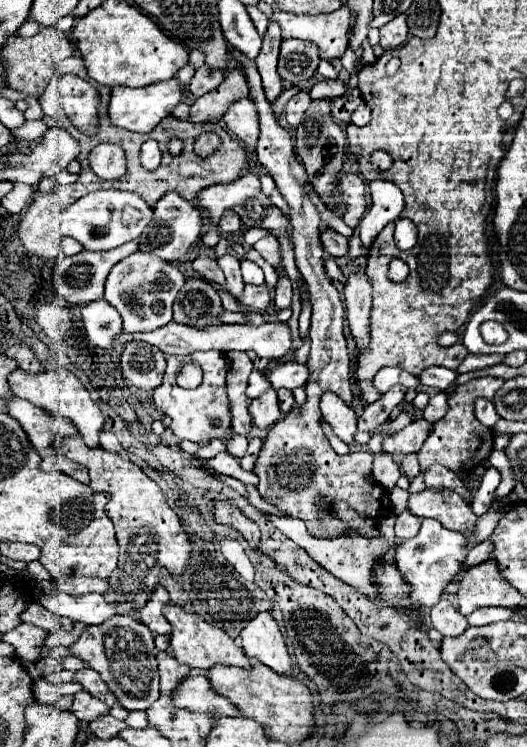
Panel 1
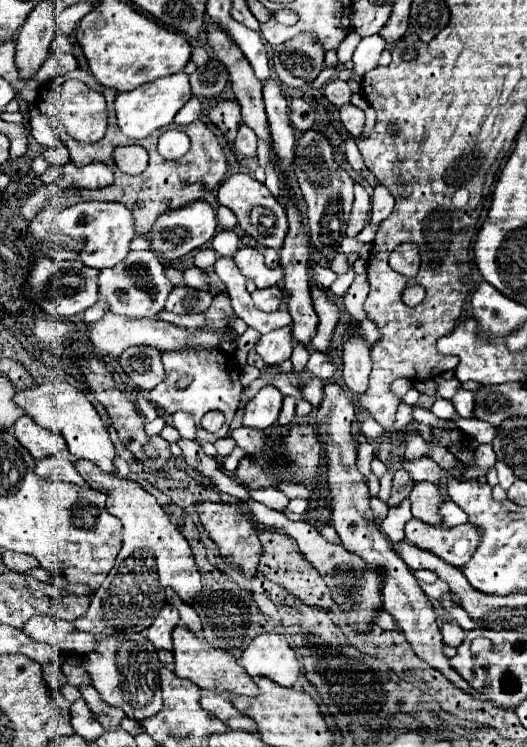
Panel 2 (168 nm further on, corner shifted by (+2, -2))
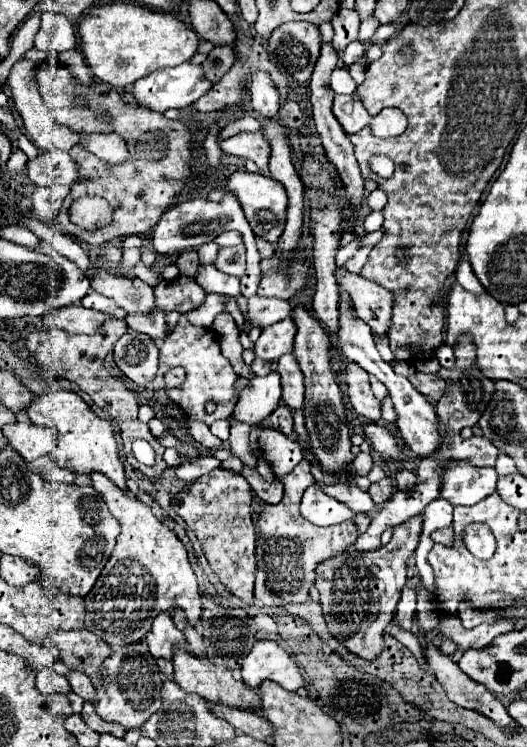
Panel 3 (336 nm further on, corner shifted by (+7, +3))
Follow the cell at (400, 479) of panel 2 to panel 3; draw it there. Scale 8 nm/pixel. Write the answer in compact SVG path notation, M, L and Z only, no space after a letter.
M386 477L386 479L378 481L378 483L372 483L372 485L370 485L370 489L368 489L368 493L370 493L372 501L380 507L380 505L382 505L382 503L386 503L386 501L388 501L388 497L394 493L394 483L392 483L392 479L390 479L390 477Z

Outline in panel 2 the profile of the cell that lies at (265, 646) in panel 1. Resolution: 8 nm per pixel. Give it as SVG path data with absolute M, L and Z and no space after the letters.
M275 632L257 634L243 650L239 664L249 676L267 676L281 686L293 686L301 670L295 650Z

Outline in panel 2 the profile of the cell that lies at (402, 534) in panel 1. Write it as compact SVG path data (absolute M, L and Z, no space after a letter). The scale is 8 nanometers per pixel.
M411 518L405 524L405 540L417 548L437 554L453 566L465 566L481 544L481 530L477 530L477 526L469 526L469 522L453 528L441 528Z

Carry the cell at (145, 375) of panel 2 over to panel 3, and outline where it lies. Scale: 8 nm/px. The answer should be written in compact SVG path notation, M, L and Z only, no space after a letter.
M126 331L114 347L114 361L130 381L146 385L158 371L158 347L144 333Z

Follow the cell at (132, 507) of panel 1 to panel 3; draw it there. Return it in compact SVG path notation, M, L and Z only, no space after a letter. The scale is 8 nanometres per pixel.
M92 473L90 481L92 487L102 493L122 531L114 553L102 569L92 593L84 597L86 629L108 645L130 645L146 637L148 629L142 629L142 623L148 623L146 619L154 619L162 611L174 613L176 609L182 609L186 613L186 621L194 627L202 617L202 597L180 539L152 515L148 505L144 505L132 493L118 489L108 477Z

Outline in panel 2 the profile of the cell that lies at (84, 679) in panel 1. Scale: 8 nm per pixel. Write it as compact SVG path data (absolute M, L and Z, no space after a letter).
M81 684L79 692L83 694L87 706L95 712L95 718L103 724L105 730L115 730L119 726L119 720L125 716L121 708L105 706L105 702L101 702L101 696L97 696L97 690L91 684Z

